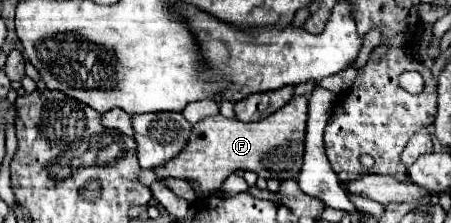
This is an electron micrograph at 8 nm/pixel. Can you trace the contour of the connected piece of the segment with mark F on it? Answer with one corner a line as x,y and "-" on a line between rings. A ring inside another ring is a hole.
293,96
289,104
257,122
241,122
221,114
205,118
193,126
187,148
165,166
155,168
155,172
159,178
187,180
199,190
201,196
215,194
225,178
235,170
253,170
257,176
275,178
281,182
297,178
305,152
305,128
309,116
307,108
309,102
305,96

